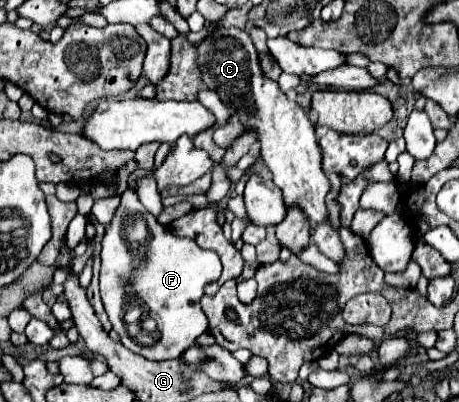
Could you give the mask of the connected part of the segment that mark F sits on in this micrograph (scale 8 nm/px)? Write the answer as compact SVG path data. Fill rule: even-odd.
M125 191L121 197L121 205L109 223L105 237L101 241L103 249L100 252L99 289L105 311L117 331L121 343L133 351L143 355L151 361L165 361L165 359L179 359L195 339L207 331L209 321L199 307L199 299L203 297L203 287L207 281L213 281L221 275L219 255L215 251L201 249L193 239L181 239L173 235L167 227L159 225L157 219L139 203L135 191ZM143 221L149 231L149 245L145 251L145 265L141 259L133 257L131 253L131 239L127 237L127 229L133 229L135 223ZM137 297L145 303L149 317L157 323L157 337L159 339L143 339L143 333L127 333L125 321L125 305Z

